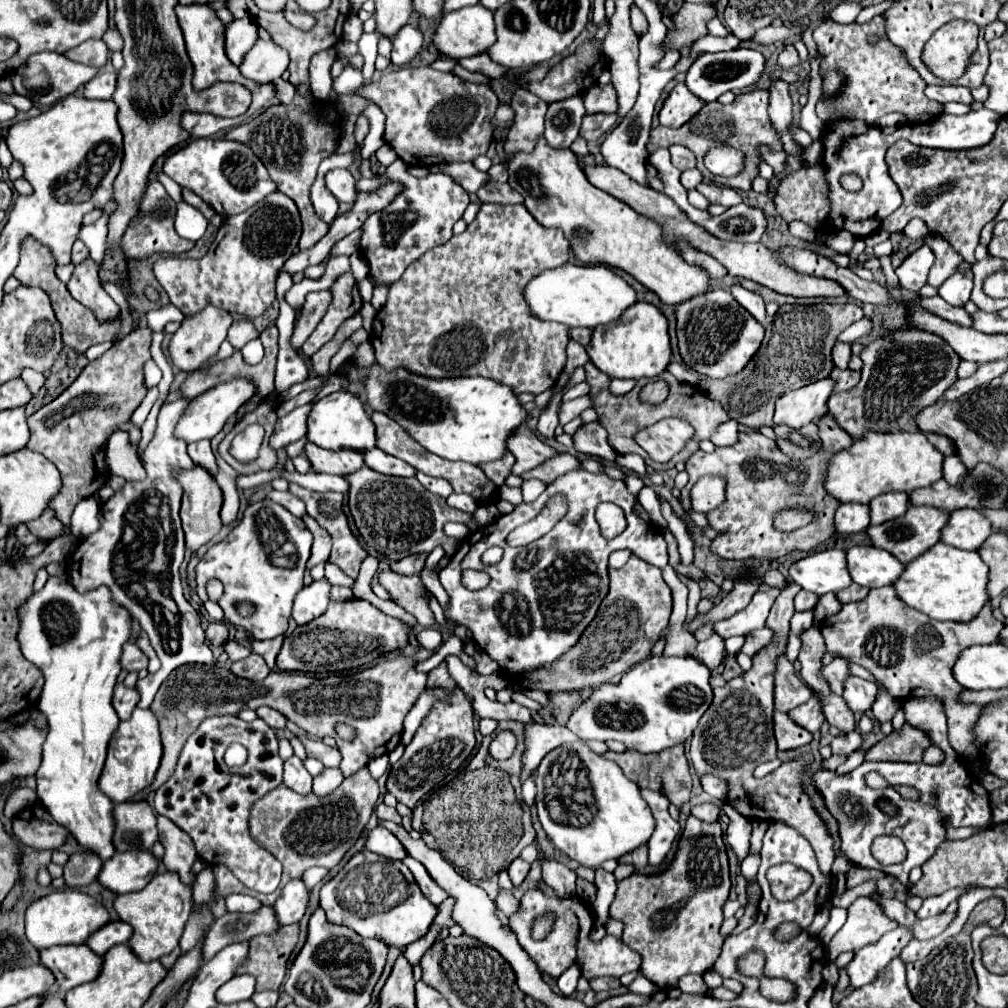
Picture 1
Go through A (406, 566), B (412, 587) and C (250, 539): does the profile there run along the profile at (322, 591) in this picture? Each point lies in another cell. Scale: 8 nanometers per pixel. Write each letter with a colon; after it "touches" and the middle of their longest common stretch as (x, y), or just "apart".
A: apart
B: apart
C: touches (294, 599)

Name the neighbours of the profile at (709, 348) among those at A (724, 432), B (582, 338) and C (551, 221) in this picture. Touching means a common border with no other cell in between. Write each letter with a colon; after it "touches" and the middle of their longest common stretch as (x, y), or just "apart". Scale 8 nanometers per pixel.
A: apart
B: apart
C: touches (694, 297)

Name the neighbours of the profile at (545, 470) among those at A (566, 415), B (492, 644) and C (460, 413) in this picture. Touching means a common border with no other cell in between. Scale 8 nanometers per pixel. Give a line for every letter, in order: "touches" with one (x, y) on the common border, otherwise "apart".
A: apart
B: touches (563, 473)
C: apart

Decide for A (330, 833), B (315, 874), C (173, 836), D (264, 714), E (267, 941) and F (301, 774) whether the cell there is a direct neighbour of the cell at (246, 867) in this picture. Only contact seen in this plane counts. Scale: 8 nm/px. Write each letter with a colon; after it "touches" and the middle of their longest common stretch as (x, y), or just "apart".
A: touches (261, 847)
B: apart
C: touches (182, 830)
D: touches (266, 724)
E: apart
F: touches (282, 771)

